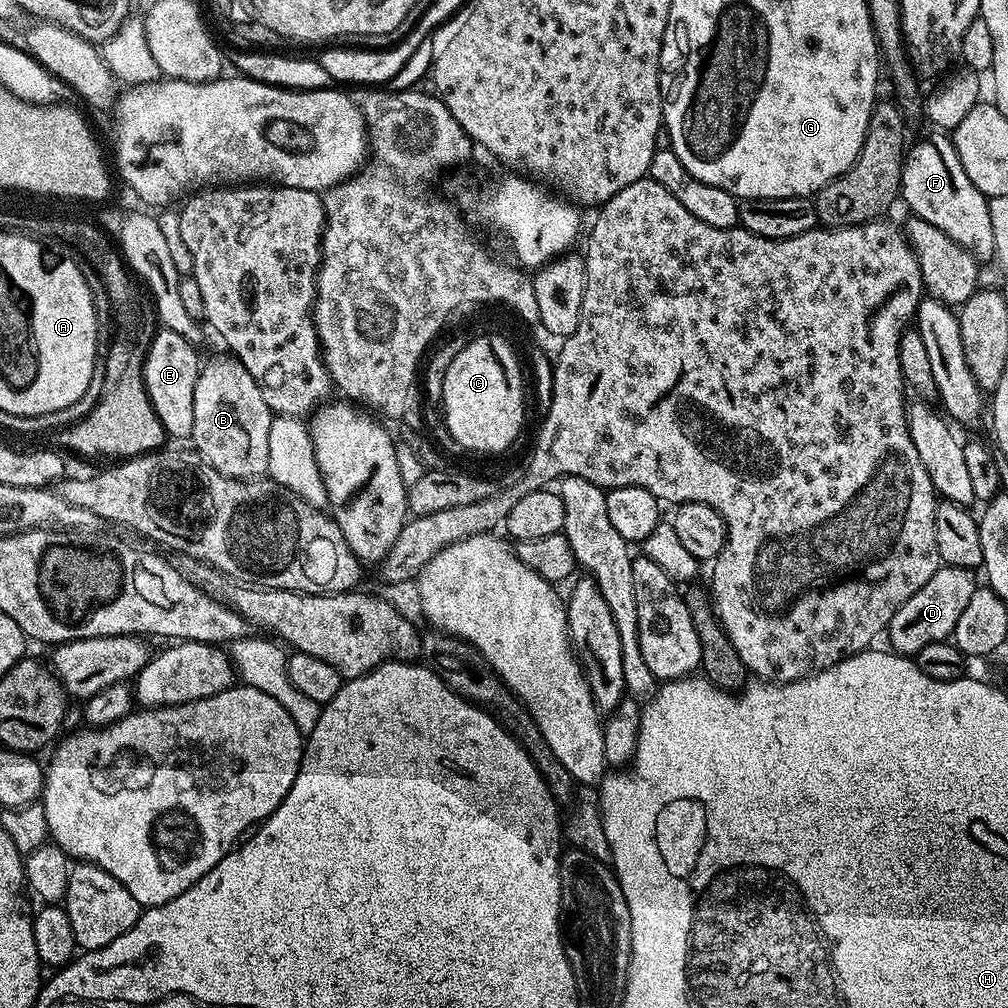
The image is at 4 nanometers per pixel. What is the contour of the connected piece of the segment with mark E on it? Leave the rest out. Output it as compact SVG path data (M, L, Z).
M161 327L156 336L152 339L152 344L148 348L148 357L144 359L144 385L148 391L150 402L162 422L165 433L169 437L184 436L191 437L194 426L194 386L198 382L198 374L202 367L202 359L198 353L197 345L191 344L182 335L176 334L173 330Z

